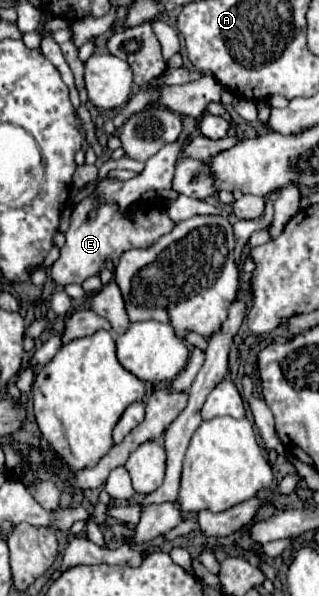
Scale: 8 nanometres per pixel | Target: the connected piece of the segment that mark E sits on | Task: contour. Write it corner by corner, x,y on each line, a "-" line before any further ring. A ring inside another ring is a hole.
99,197
83,199
71,215
71,227
65,233
65,245
61,247
61,257
51,267
51,277
57,285
65,287
69,283
83,283
87,277
99,275
105,269
105,261
119,259
129,249
151,247
159,237
169,233
175,221
167,215
167,203
159,197
149,201
137,201
133,207
121,209
115,203
101,201
-
97,207
97,217
87,221
87,213

